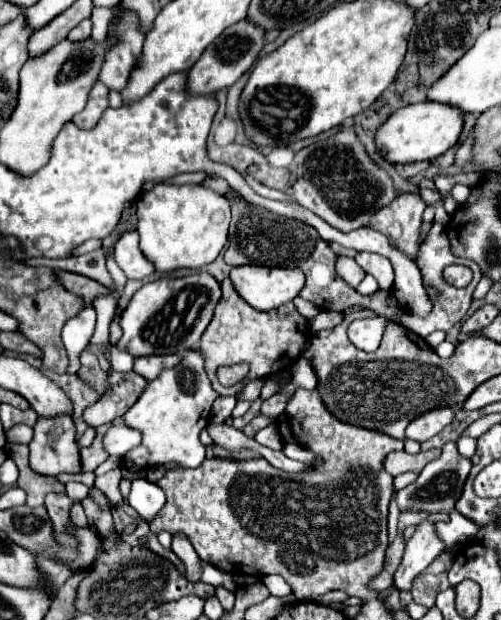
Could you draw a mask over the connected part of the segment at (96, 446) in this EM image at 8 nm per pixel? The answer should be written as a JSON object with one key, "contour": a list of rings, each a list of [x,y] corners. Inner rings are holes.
{"contour":[[[101,425],[97,427],[97,437],[95,441],[89,445],[89,447],[83,447],[81,449],[81,469],[83,471],[95,471],[109,455],[103,451],[103,445],[101,445],[101,437],[105,435],[105,431],[109,429],[109,425]]]}

